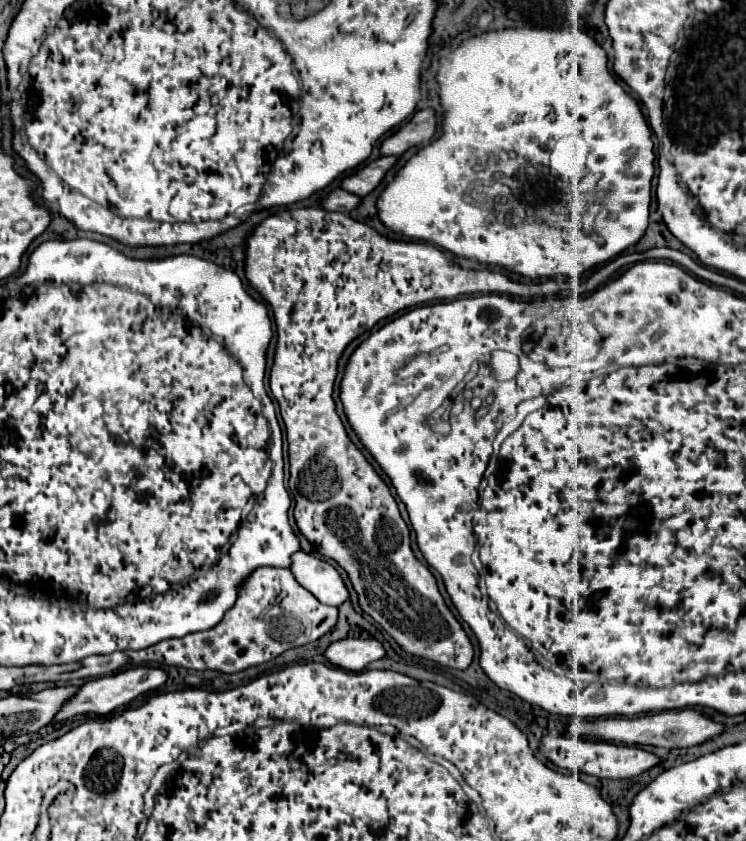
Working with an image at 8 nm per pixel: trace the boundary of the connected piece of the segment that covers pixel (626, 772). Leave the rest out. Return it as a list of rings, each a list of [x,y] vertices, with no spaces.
[[[547,735],[541,739],[541,751],[547,759],[551,759],[561,769],[571,771],[583,771],[587,775],[595,775],[599,779],[631,779],[637,777],[651,767],[655,767],[661,759],[645,749],[623,745],[623,743],[611,743],[611,741],[595,741],[595,739],[577,739],[571,735]]]

